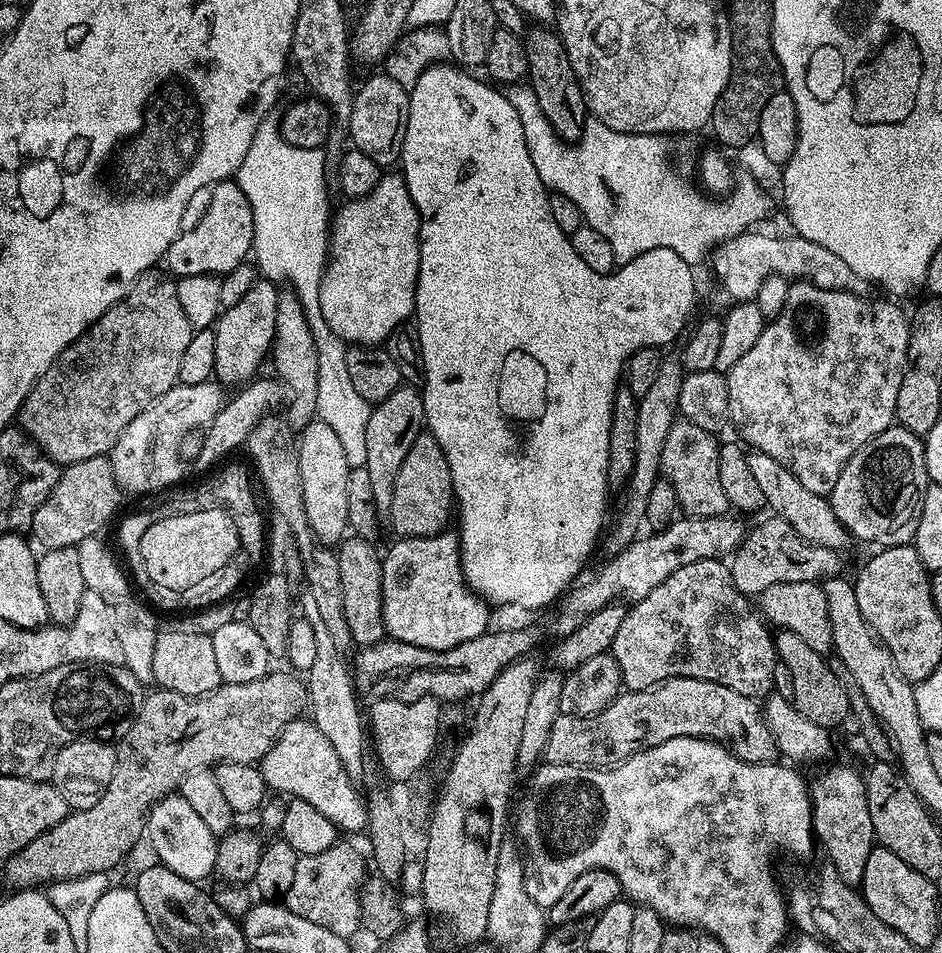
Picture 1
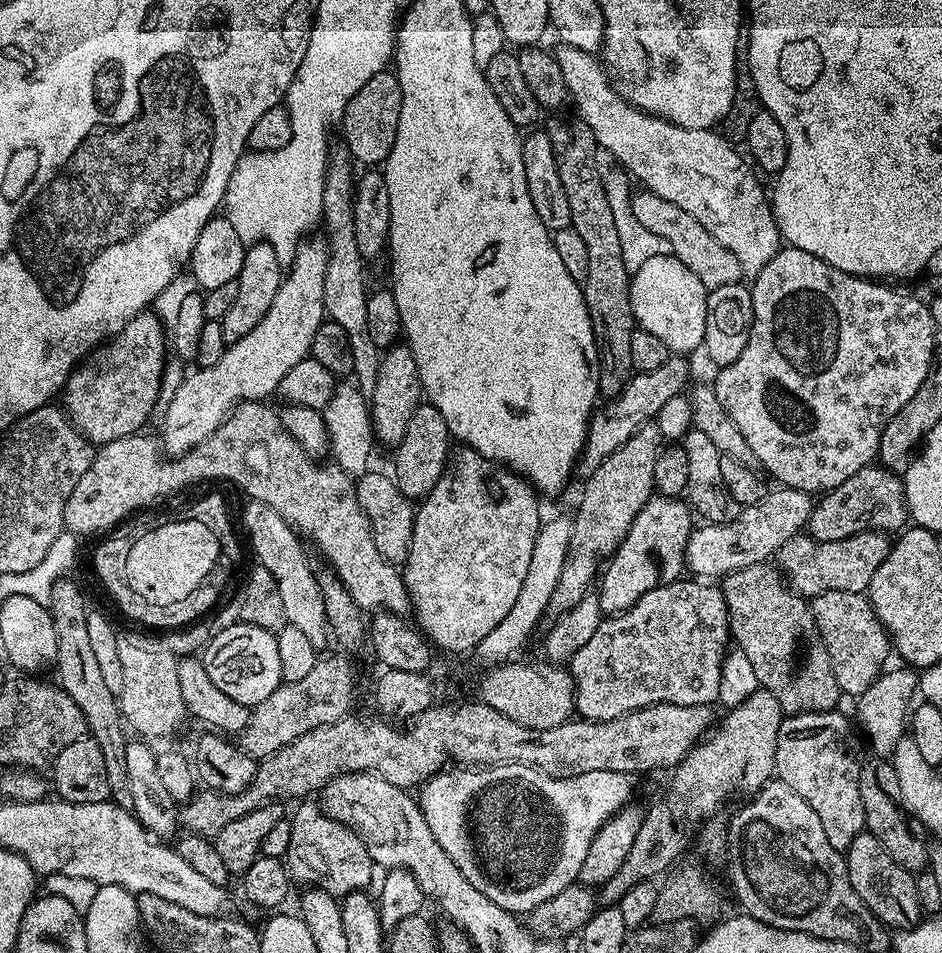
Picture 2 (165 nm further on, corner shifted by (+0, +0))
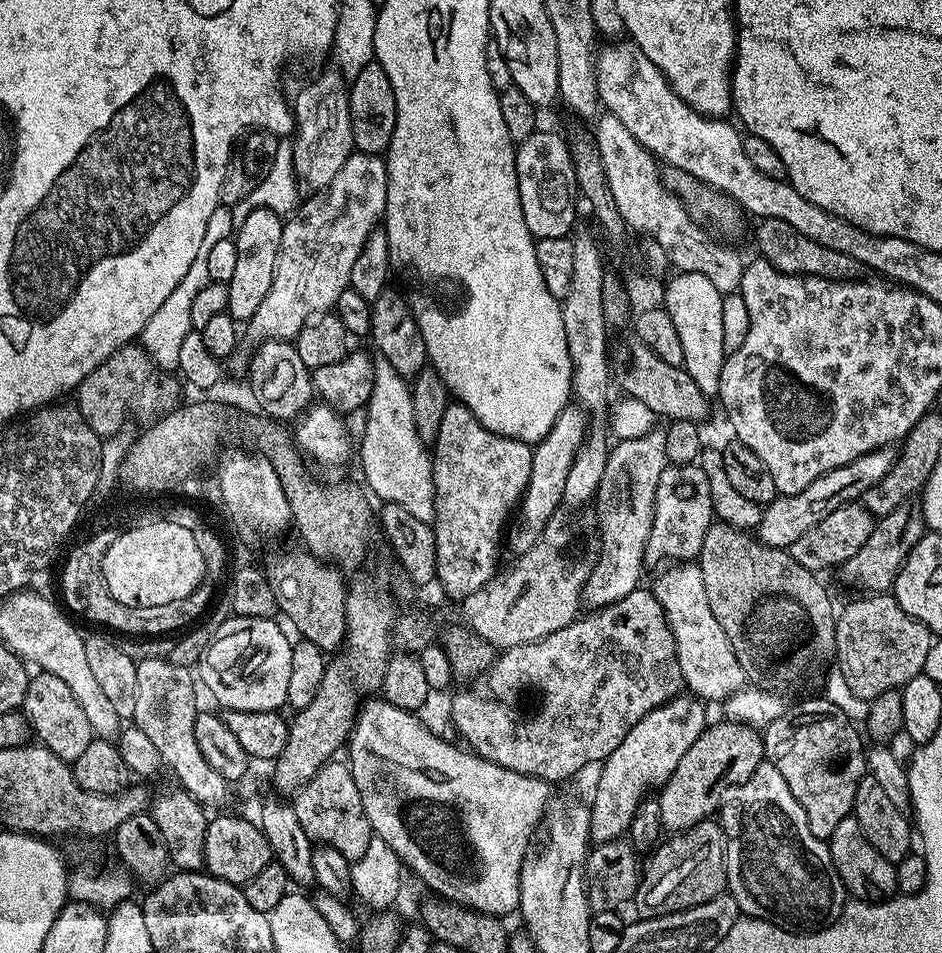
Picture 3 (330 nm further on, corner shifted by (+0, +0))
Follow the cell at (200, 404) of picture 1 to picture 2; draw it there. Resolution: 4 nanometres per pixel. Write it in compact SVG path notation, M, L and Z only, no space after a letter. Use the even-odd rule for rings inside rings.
M308 238L301 243L296 259L287 269L274 303L266 310L266 318L246 334L246 338L230 344L222 354L222 362L209 368L197 367L176 388L164 421L160 424L159 443L169 457L181 456L198 446L207 436L214 434L218 426L237 404L245 400L269 399L268 395L279 389L282 378L298 366L298 362L309 359L314 334L326 319L324 310L324 287L328 246L323 239Z

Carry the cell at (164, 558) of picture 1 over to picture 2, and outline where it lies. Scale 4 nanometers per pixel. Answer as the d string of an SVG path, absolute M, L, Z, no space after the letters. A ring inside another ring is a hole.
M195 518L187 519L165 523L161 532L152 532L151 538L136 542L136 548L130 552L128 577L130 577L131 585L145 596L147 602L154 603L155 606L167 605L169 602L182 602L207 578L207 574L220 556L220 543L210 530L210 526L202 526L202 522Z

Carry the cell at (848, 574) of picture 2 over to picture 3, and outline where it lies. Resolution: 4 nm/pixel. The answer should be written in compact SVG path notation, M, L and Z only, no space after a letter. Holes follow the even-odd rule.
M916 502L898 506L898 510L890 510L890 514L879 517L876 529L872 531L870 538L866 538L862 550L858 550L854 558L850 558L842 565L845 582L857 584L858 587L864 588L860 590L868 594L887 593L895 584L898 570L902 570L910 550L918 546L925 531L924 509Z

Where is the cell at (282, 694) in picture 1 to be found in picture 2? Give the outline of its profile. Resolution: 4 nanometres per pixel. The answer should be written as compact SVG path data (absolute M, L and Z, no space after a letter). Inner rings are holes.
M347 655L328 656L317 659L314 670L306 674L296 684L283 682L261 704L251 709L248 725L239 733L238 743L251 756L263 758L282 750L294 738L314 730L318 726L326 726L338 722L353 711L352 699L356 696L356 680L352 677L352 664Z

